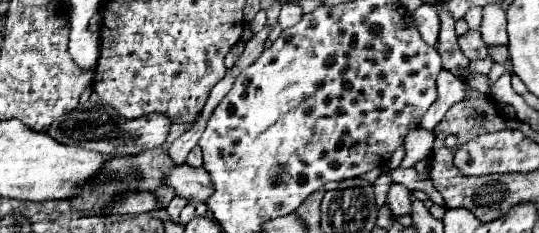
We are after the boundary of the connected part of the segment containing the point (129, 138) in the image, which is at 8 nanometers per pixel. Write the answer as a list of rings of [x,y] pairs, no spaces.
[[[81,104],[73,112],[57,118],[49,128],[47,134],[53,136],[61,144],[89,148],[97,152],[105,152],[111,156],[137,156],[145,150],[153,150],[165,142],[171,122],[163,114],[147,114],[137,120],[123,120],[111,106],[107,104]]]

